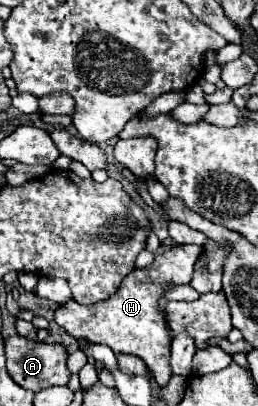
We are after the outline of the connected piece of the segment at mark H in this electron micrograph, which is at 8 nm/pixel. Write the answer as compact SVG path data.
M200 245L170 247L164 253L158 253L152 265L144 269L132 269L110 299L98 301L94 305L80 305L70 299L64 305L58 305L58 309L54 311L54 321L76 339L82 337L92 343L104 343L114 353L138 355L154 373L158 385L164 387L172 375L170 337L164 327L164 319L156 307L156 301L162 295L162 283L190 283L192 267L200 253Z

